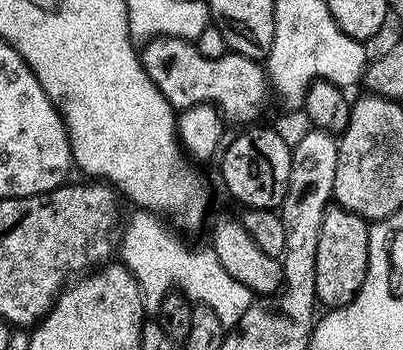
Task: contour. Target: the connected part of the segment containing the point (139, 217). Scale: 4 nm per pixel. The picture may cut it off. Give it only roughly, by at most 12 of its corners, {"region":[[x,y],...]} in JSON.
{"region":[[156,212],[127,216],[118,259],[145,312],[176,292],[226,329],[254,293]]}

